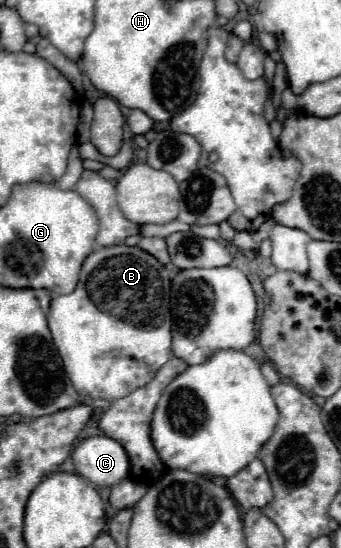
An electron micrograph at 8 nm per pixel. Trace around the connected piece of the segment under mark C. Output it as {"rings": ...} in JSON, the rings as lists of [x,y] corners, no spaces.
{"rings":[[[90,436],[78,442],[72,454],[80,476],[96,486],[116,486],[130,476],[130,460],[120,442],[108,436]]]}

